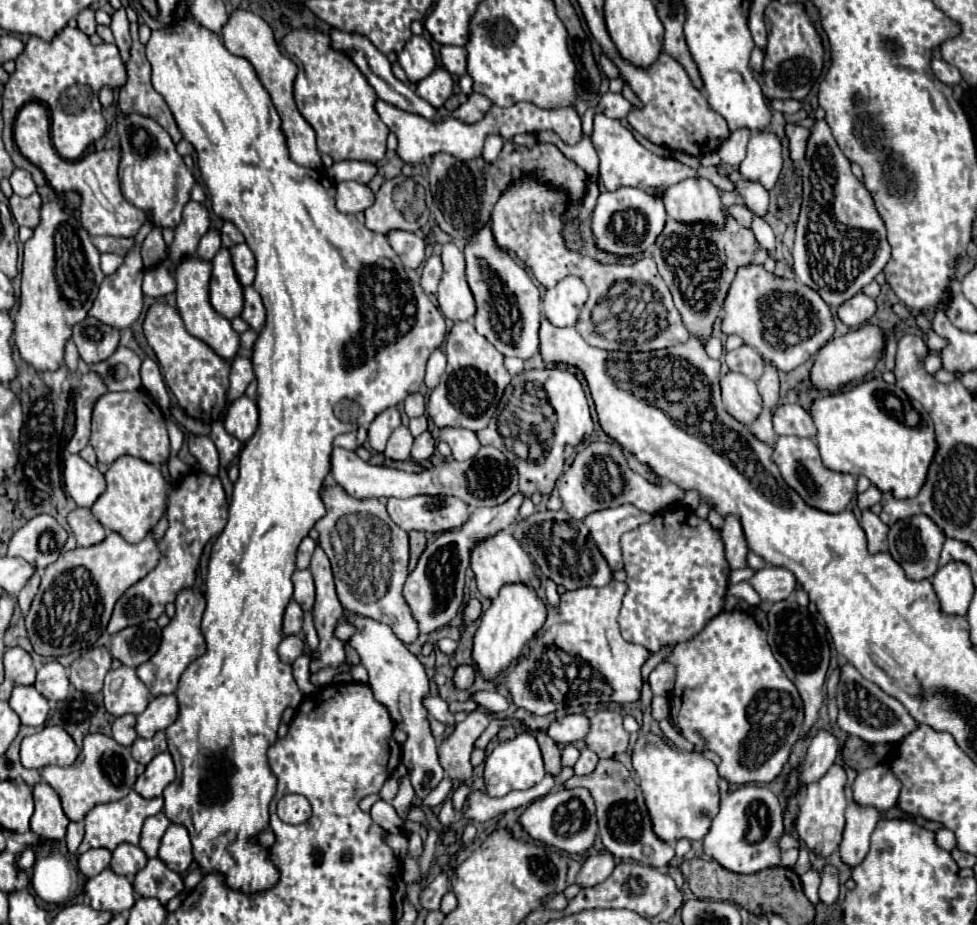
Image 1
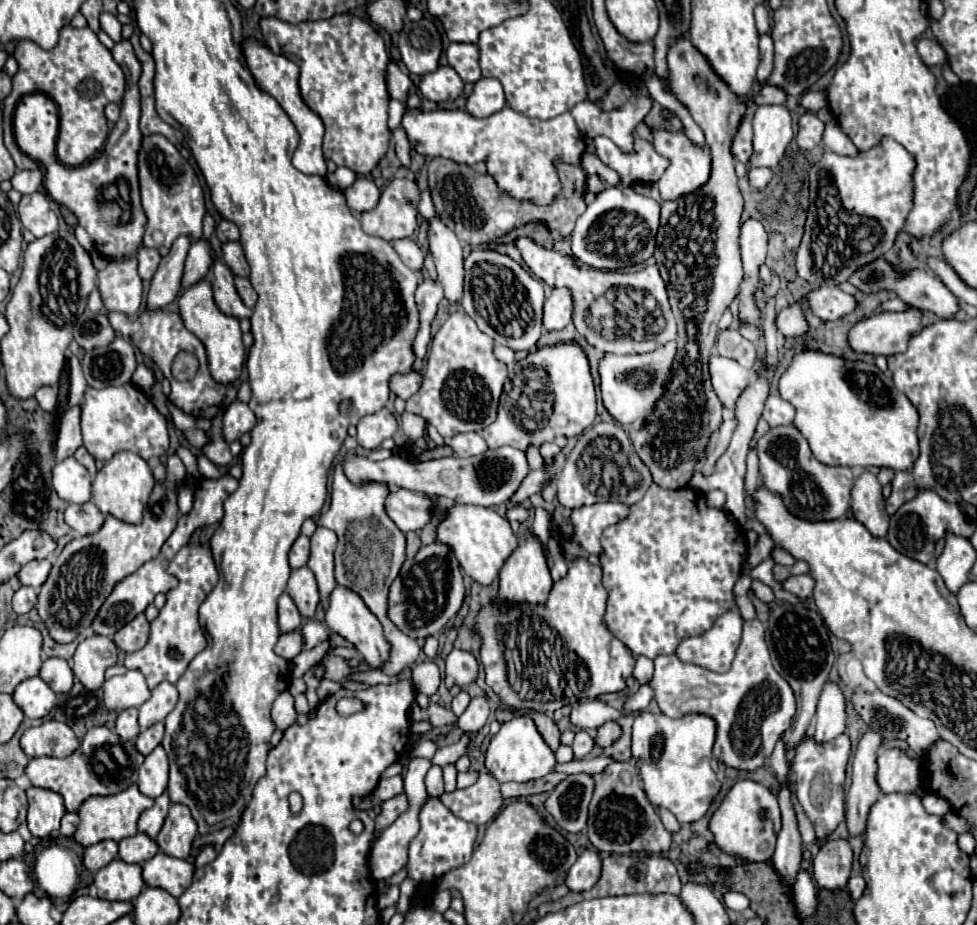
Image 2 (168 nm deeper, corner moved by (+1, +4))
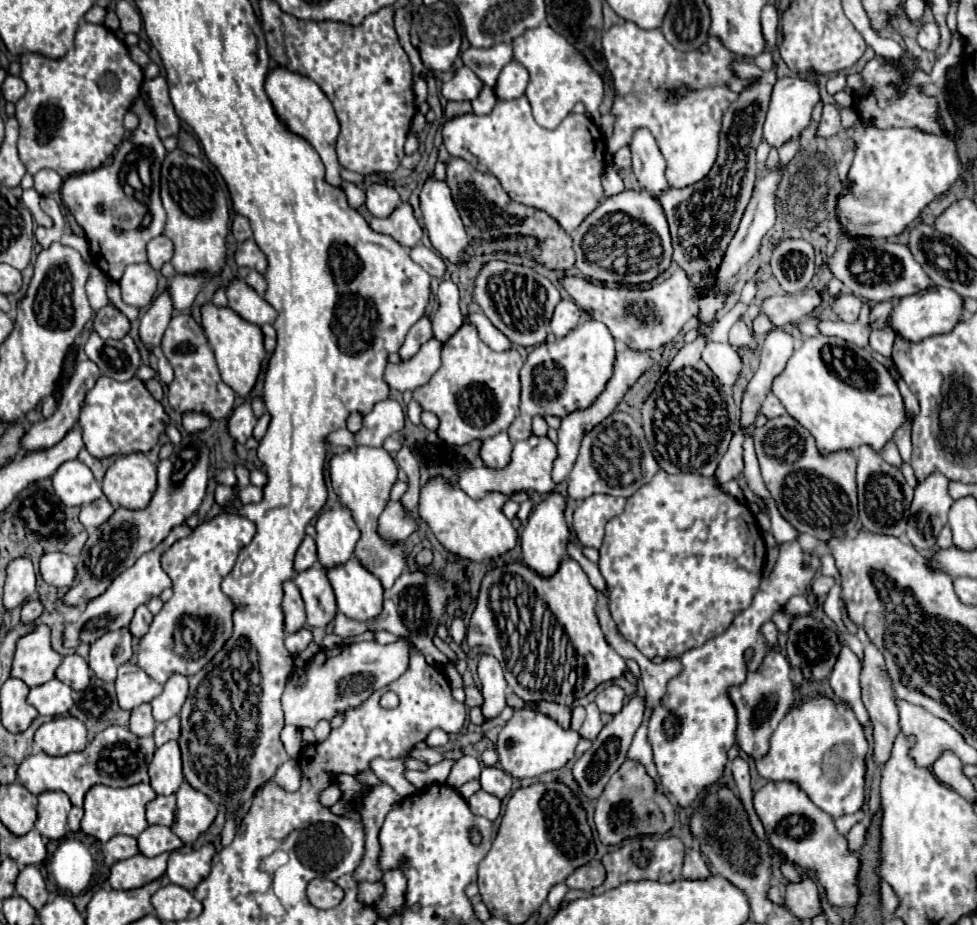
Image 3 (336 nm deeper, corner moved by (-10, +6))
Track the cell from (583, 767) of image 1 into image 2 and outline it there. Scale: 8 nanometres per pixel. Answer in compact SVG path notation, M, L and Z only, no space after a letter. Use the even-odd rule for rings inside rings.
M577 730L571 748L573 748L573 752L575 752L575 758L583 758L585 754L591 752L591 748L593 748L593 738L591 738L585 730Z

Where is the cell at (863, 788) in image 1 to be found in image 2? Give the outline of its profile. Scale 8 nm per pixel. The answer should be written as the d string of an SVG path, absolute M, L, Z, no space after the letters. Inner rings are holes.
M881 748L877 758L877 784L881 792L915 792L921 786L921 762L909 758L903 748Z

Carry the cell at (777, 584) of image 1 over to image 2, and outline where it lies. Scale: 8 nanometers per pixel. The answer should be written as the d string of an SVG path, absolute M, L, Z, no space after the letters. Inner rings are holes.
M801 574L801 576L789 578L789 582L783 582L783 588L789 590L793 596L797 596L801 602L807 602L813 596L815 580L809 574Z

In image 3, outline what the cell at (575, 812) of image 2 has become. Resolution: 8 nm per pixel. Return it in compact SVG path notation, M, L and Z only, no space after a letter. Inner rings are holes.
M634 696L628 700L628 704L602 728L602 732L598 734L598 738L594 740L592 748L586 750L580 760L576 760L576 764L572 766L572 776L580 788L580 798L584 800L598 800L600 794L604 792L610 776L622 766L624 758L626 758L626 750L636 734L636 728L640 728L644 718L644 696Z

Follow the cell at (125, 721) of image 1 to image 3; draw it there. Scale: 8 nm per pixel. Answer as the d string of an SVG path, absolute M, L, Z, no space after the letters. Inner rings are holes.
M142 704L138 708L132 710L132 716L130 716L130 730L136 734L136 736L152 736L156 728L156 722L152 718L152 708L150 704Z

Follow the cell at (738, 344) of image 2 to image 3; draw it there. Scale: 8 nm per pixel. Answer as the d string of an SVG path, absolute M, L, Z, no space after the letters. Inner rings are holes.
M736 322L730 330L730 344L734 348L746 348L752 354L758 350L758 340L754 336L754 332L744 324L744 322Z

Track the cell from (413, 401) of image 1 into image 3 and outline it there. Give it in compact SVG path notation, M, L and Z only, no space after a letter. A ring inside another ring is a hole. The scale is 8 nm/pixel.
M432 338L408 362L388 364L386 372L384 372L384 380L388 382L390 388L396 388L400 392L416 390L416 388L428 384L428 380L440 368L440 348L442 348L442 344L436 338Z

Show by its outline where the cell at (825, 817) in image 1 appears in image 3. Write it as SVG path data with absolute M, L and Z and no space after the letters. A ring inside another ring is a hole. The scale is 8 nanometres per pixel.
M814 698L804 702L802 708L794 708L774 730L770 738L770 752L762 760L756 762L758 774L766 780L782 782L782 780L792 780L796 782L808 798L828 812L832 818L840 818L844 814L854 814L860 810L864 802L864 770L866 770L866 754L868 754L868 742L864 736L862 724L856 720L854 712L844 708L842 704L834 704L828 698ZM854 760L858 760L858 776L852 772Z

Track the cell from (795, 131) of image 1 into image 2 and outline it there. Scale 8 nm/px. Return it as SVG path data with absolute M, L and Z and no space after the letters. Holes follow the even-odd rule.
M805 112L799 118L799 134L797 134L797 144L801 150L813 150L821 138L823 138L825 124L817 118L813 112Z

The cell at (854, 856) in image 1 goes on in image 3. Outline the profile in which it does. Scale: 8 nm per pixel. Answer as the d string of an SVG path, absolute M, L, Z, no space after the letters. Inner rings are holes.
M868 644L864 648L864 668L862 668L860 684L862 684L862 700L864 700L864 706L868 710L868 716L872 720L872 728L874 728L872 758L880 768L884 768L884 764L888 762L888 756L892 756L892 744L900 732L900 726L898 726L898 708L894 704L894 690L884 672L884 658L874 644Z

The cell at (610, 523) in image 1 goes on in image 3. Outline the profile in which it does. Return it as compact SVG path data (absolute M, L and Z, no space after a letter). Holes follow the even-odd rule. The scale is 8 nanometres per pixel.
M596 494L582 500L574 510L574 534L582 546L600 548L604 538L604 526L610 518L624 512L624 498L614 498L608 494Z

